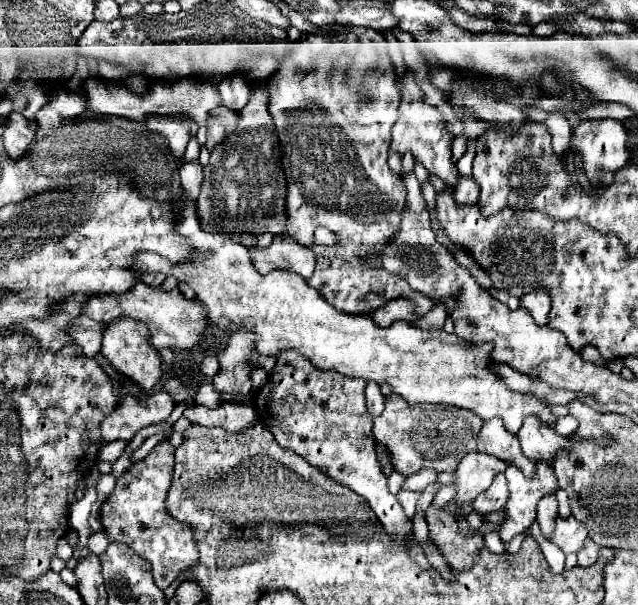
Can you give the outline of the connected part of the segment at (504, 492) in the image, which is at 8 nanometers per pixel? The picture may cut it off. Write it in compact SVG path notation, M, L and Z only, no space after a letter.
M498 474L494 478L492 486L474 500L474 510L482 512L482 514L498 512L498 510L502 510L502 506L506 506L508 496L510 494L508 494L508 486L506 486L506 478L504 478L504 474Z

